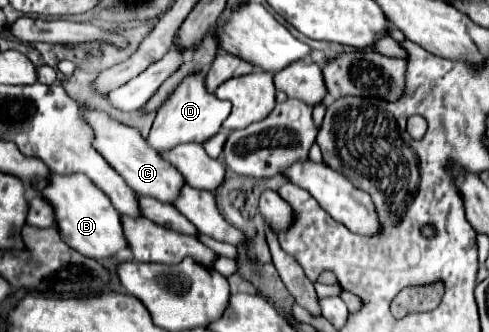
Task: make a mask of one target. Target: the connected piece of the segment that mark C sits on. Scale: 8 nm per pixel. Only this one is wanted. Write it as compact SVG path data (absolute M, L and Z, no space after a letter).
M83 111L83 117L95 129L95 149L109 161L109 165L113 165L113 169L137 195L153 197L161 203L173 203L181 195L185 177L181 177L181 173L177 173L177 169L173 169L173 165L169 165L169 161L165 161L155 149L151 149L137 129L121 125L99 111Z

